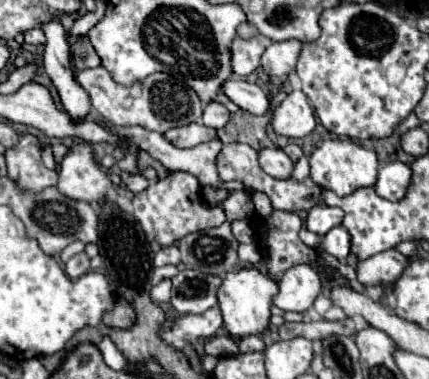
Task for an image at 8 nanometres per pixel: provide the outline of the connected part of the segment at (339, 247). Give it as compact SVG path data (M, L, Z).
M336 226L322 236L322 248L338 260L344 260L350 254L350 247L351 237L344 226Z

